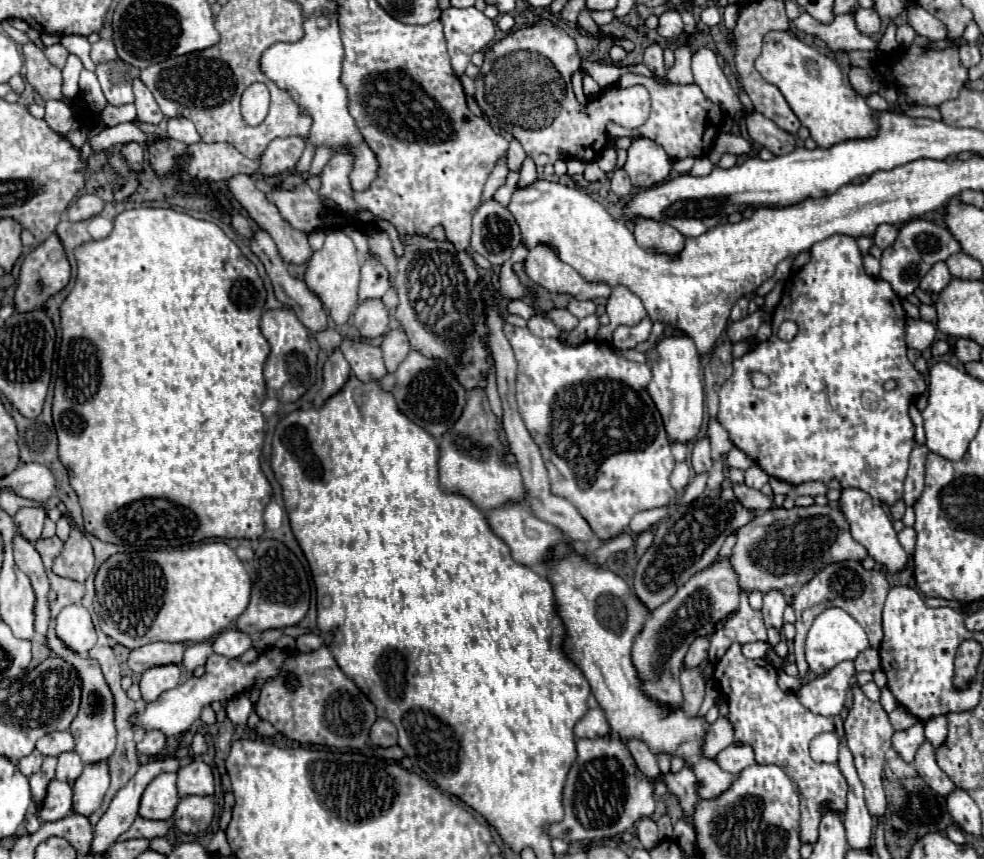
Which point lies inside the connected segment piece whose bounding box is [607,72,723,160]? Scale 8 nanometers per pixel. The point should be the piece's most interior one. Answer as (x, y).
(680, 121)

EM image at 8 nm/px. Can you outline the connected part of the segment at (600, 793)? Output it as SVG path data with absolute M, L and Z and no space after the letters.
M603 736L603 738L593 738L593 740L587 740L587 738L577 740L577 760L575 760L573 766L571 766L571 770L569 770L569 774L567 774L567 780L565 780L565 788L563 788L563 810L565 810L565 818L563 818L561 822L551 824L549 830L547 830L547 834L549 834L549 838L561 838L561 840L565 840L565 842L573 842L573 840L595 840L595 838L611 838L611 836L615 836L615 834L621 834L621 832L629 830L637 820L647 818L647 816L651 816L651 814L654 813L654 788L655 785L659 783L665 783L668 791L681 800L681 808L685 810L685 814L689 816L689 822L691 822L691 816L693 816L693 810L695 810L695 804L697 804L697 796L695 796L695 792L697 792L697 788L695 788L695 772L693 772L691 766L683 766L683 770L677 772L677 774L673 774L671 771L665 774L660 773L658 778L654 782L651 782L647 776L643 776L643 772L639 772L639 768L637 768L637 764L633 762L633 758L631 758L627 746L625 746L617 736Z

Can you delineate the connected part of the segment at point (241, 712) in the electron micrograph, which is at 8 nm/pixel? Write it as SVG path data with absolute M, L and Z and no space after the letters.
M245 694L232 698L226 706L227 717L235 724L246 724L252 710L253 703Z

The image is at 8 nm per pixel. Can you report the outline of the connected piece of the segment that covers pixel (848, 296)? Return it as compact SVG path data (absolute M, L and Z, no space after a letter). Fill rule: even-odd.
M831 236L831 238L815 244L811 248L811 260L791 276L791 280L785 288L785 294L783 294L779 306L773 312L773 320L771 320L773 336L769 340L757 344L753 348L753 352L747 352L745 356L733 360L733 376L719 390L721 406L719 406L719 416L717 418L719 418L719 424L729 432L729 440L739 450L743 450L747 456L751 456L755 460L755 464L759 464L773 478L779 478L779 480L789 482L793 486L799 486L799 484L811 482L811 480L829 482L831 478L837 478L843 488L859 488L859 490L867 492L873 500L883 502L887 506L893 506L903 496L903 482L905 482L905 472L907 472L907 466L909 466L909 454L911 454L913 444L915 444L915 440L913 440L915 438L915 428L913 428L913 422L911 422L909 412L907 412L909 402L925 392L923 376L913 368L913 364L905 356L905 352L907 352L907 346L905 346L905 318L907 316L905 316L905 312L901 308L901 302L899 302L897 294L893 292L893 288L885 280L879 280L879 278L873 278L873 276L865 274L863 256L861 256L853 236ZM783 320L793 320L799 326L799 334L791 342L783 342L783 340L777 338L777 326ZM751 370L759 370L759 372L767 374L771 384L765 390L755 388L749 382L749 372ZM889 380L895 380L897 388L885 390L885 382L889 382Z

